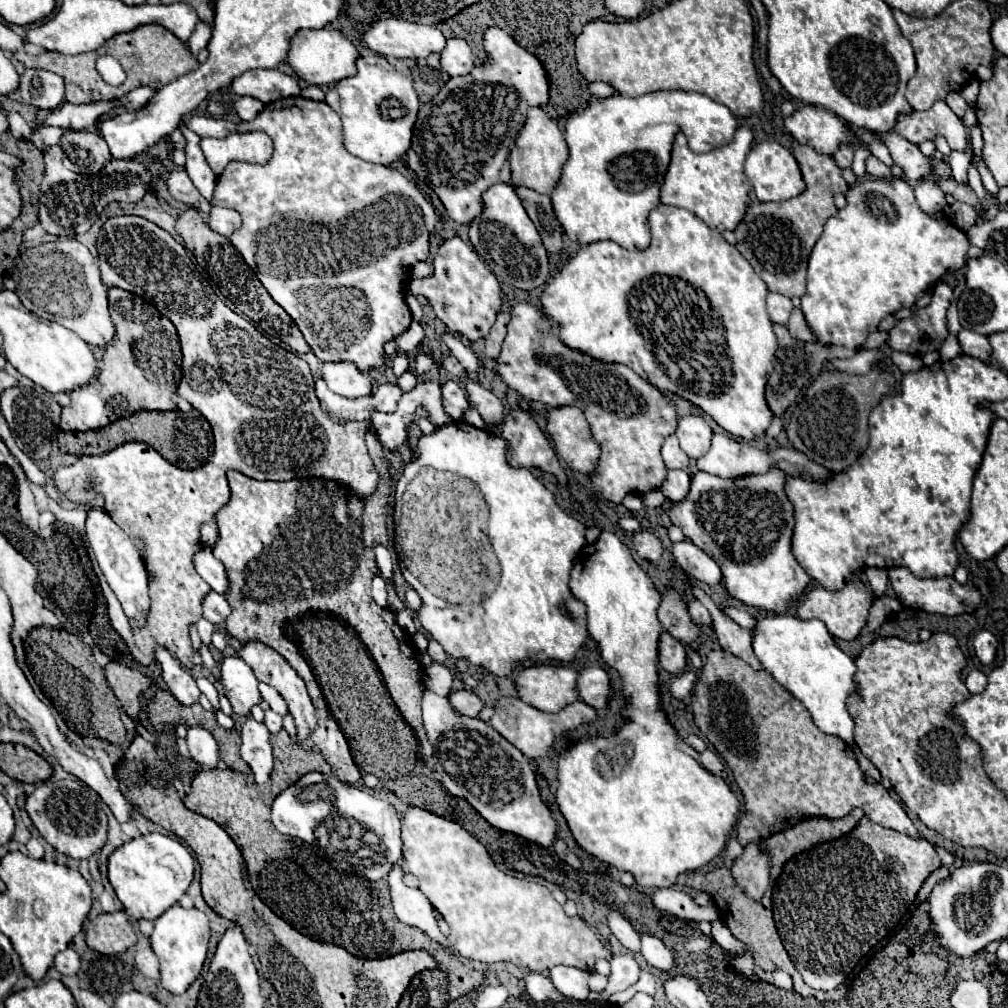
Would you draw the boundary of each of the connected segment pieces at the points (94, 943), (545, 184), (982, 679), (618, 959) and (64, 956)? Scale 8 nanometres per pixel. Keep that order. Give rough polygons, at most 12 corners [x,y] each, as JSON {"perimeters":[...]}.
{"perimeters":[[[125,912],[87,922],[87,946],[119,954],[137,942]],[[531,108],[509,154],[513,184],[557,186],[569,148],[557,122]],[[979,670],[969,672],[967,688],[971,694],[983,692],[987,676]],[[633,954],[613,956],[607,990],[591,992],[589,1002],[607,1002],[611,994],[635,984],[641,966]],[[69,946],[55,956],[55,968],[65,976],[79,970],[79,954]]]}

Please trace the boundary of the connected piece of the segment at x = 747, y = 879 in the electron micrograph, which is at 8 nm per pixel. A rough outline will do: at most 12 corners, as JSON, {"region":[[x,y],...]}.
{"region":[[749,844],[731,872],[753,900],[769,886],[769,858]]}

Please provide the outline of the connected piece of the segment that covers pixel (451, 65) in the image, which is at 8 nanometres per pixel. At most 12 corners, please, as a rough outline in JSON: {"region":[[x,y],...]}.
{"region":[[463,38],[447,40],[441,68],[449,76],[473,70],[473,52]]}

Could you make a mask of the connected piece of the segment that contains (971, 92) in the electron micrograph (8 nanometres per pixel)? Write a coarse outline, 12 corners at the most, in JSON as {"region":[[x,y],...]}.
{"region":[[973,78],[959,94],[969,106],[975,104],[979,80]]}

